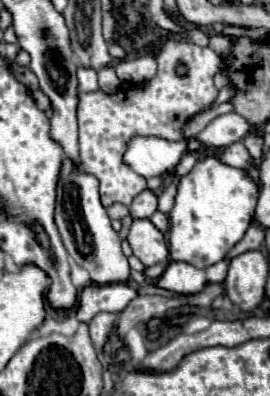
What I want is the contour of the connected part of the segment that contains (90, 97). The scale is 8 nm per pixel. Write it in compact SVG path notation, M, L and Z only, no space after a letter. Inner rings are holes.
M187 38L185 40L168 39L162 45L161 52L157 54L157 65L157 76L153 80L145 82L143 86L141 84L137 84L137 86L121 84L121 88L111 96L101 92L101 90L91 92L91 94L79 94L77 118L79 118L81 166L83 166L83 170L87 170L87 172L91 172L93 176L99 178L99 182L101 182L101 202L105 206L109 206L113 202L121 202L121 204L129 206L133 202L133 198L147 188L145 178L139 178L139 174L135 174L129 166L123 166L123 162L121 162L127 138L131 138L135 134L143 134L143 136L159 136L159 138L167 138L167 140L179 140L183 124L191 116L195 116L197 112L207 110L217 96L217 88L213 86L213 76L223 68L223 60L215 50L191 44ZM179 63L187 66L187 70L189 70L187 76L177 75L176 68Z

